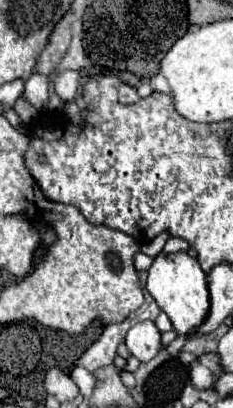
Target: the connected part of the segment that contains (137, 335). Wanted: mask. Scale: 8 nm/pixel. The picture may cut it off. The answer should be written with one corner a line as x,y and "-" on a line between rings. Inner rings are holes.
139,322
127,332
125,344
131,356
139,362
149,362
161,350
161,332
153,322

